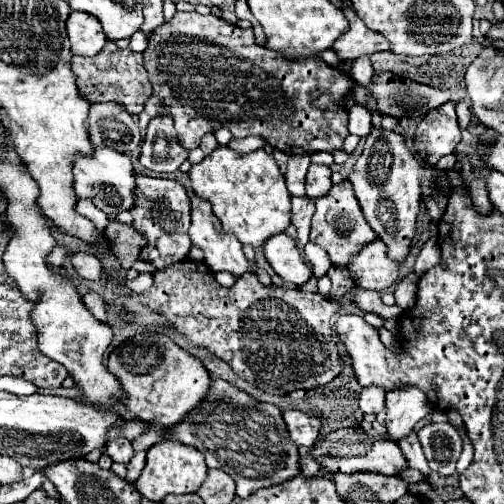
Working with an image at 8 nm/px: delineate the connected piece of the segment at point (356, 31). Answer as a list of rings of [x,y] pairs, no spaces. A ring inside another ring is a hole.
[[[344,4],[341,10],[348,22],[351,23],[349,31],[343,33],[331,45],[331,49],[337,53],[337,57],[341,61],[351,61],[351,59],[357,59],[361,55],[371,55],[371,53],[389,49],[389,43],[383,41],[381,35],[375,35],[375,31],[369,31],[365,27],[365,23],[351,11],[351,8]]]

